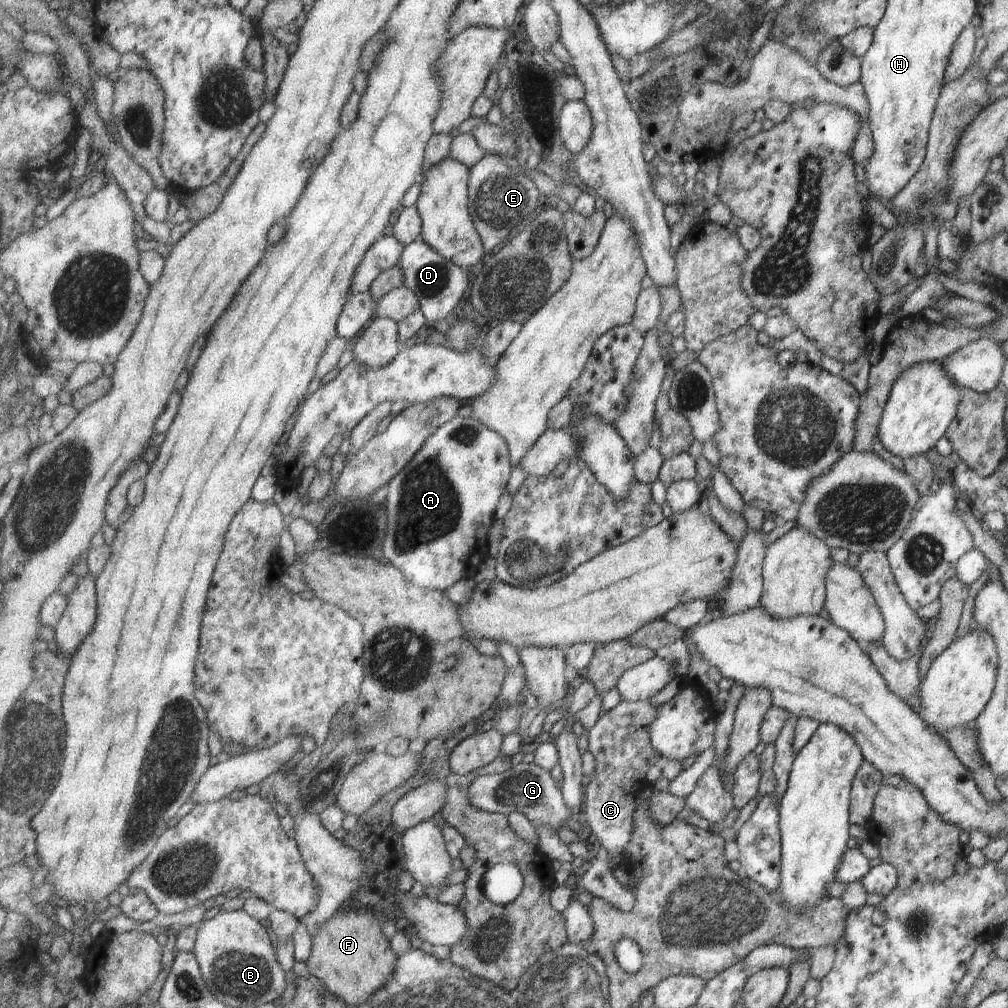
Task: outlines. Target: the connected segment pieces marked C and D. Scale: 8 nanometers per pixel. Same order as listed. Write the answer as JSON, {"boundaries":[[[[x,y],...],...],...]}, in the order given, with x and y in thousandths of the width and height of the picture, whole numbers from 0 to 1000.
{"boundaries":[[[[618,694],[609,704],[603,707],[599,706],[595,714],[588,720],[583,730],[585,744],[588,750],[592,752],[592,763],[588,768],[588,773],[582,775],[580,802],[578,811],[586,820],[586,830],[592,832],[602,844],[605,851],[606,859],[614,859],[620,856],[616,853],[625,837],[626,829],[629,826],[629,811],[633,802],[633,788],[640,782],[642,766],[644,766],[644,752],[652,749],[652,744],[648,742],[644,730],[644,720],[650,716],[656,700],[648,700],[646,695],[624,696]]],[[[421,239],[403,244],[397,264],[402,273],[402,284],[414,292],[418,309],[429,320],[442,317],[456,303],[459,292],[463,290],[464,269],[439,255]]]]}

